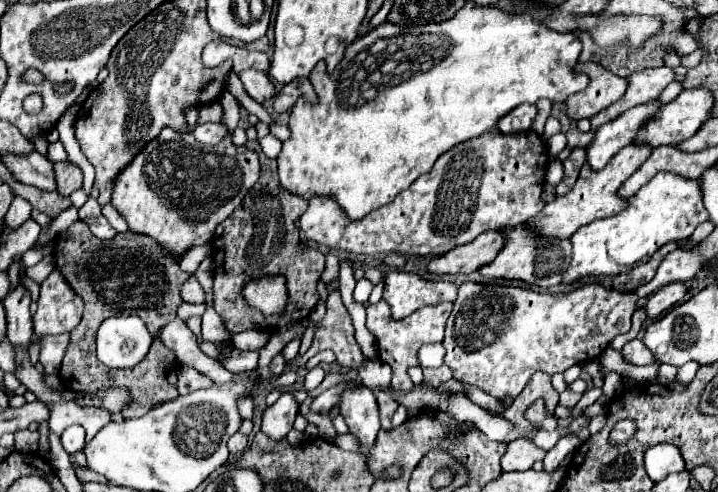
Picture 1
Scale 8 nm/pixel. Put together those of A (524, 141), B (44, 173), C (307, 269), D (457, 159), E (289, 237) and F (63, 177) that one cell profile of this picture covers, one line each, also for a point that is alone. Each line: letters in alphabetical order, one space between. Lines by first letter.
A D
B
C E
F

